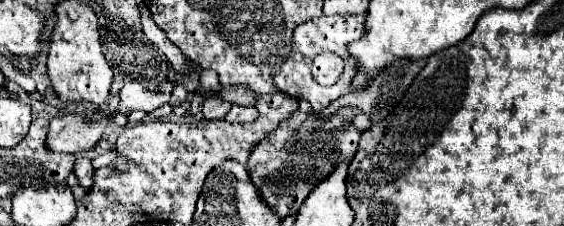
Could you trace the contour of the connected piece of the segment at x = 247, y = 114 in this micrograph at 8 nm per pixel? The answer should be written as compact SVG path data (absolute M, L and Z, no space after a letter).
M234 105L224 119L228 123L250 123L250 121L258 119L258 109L256 107L240 107L240 105Z

